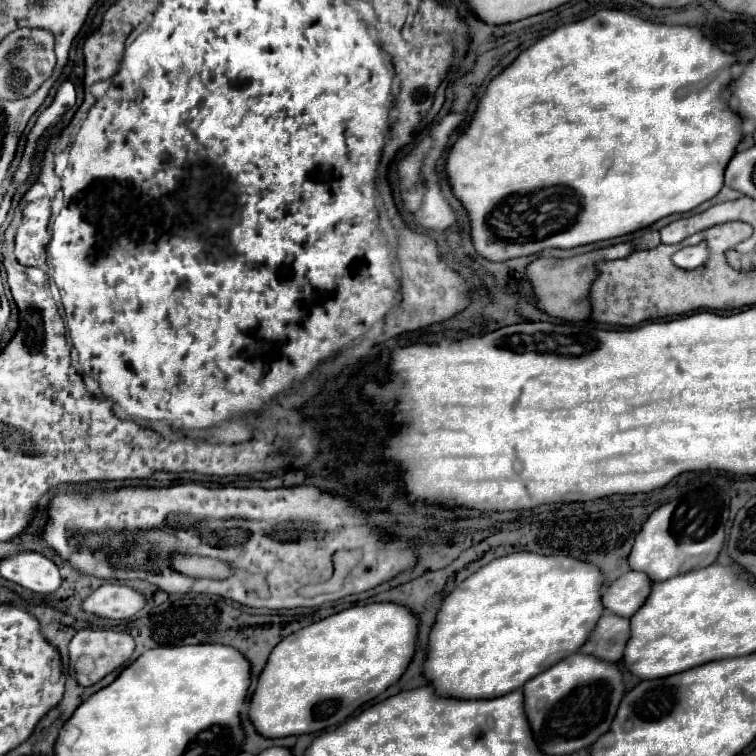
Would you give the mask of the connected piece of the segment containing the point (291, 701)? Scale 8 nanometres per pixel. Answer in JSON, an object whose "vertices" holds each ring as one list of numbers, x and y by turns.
{"vertices":[[374,602,364,606,352,606,324,620,318,620,290,636,286,636,270,654,258,688,252,696,250,718,256,730,266,738,300,736,310,732,320,732,324,728,342,724,360,706,380,696,388,686,396,684,408,670,418,638,418,616,402,604,396,602]]}

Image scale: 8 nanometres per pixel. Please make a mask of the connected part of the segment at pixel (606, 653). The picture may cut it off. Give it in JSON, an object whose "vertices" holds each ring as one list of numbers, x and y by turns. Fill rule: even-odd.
{"vertices":[[604,614,604,620,596,626,596,632,592,632,588,644,580,648,584,654,594,654,602,660,620,662,624,656,624,648,630,638,630,618]]}

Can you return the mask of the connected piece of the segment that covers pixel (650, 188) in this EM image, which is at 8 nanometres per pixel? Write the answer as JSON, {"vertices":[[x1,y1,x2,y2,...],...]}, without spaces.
{"vertices":[[598,10,596,14,564,24,540,38,536,44,526,48,502,74,498,74,486,88,484,96,478,102,478,110,468,124,466,132,456,140,448,156,448,176,452,190,460,202,464,202,470,222,472,222,472,240,476,252,488,260,508,260,528,254,538,254,548,248,574,248,590,242,600,242,608,238,616,238,622,234,636,232,654,224,656,220,670,214,684,214,702,202,714,198,724,186,724,170,732,156,736,154,736,146,742,142,742,118,728,104,728,86,734,80,730,66,734,64,734,56,722,52,716,44,712,44,700,28,692,26,672,26,672,24,656,24,648,20,640,20,638,16,630,16,622,10]]}

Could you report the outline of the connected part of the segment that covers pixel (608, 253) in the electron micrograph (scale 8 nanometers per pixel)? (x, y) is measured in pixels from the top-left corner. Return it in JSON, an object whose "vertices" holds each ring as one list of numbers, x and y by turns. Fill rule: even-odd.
{"vertices":[[624,242,624,244,614,244,608,248,600,248,600,250,592,250,588,254,578,254,572,258,536,258,532,264,528,264,526,274,532,280,538,304,544,312,548,312,550,316,556,316,560,320,570,320,570,322,578,322,578,320,588,320,592,316,590,310,590,286,598,276,598,268,596,264,602,260,614,260,614,258,626,258,634,252,634,244,632,242]]}

